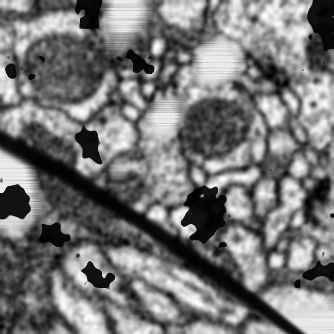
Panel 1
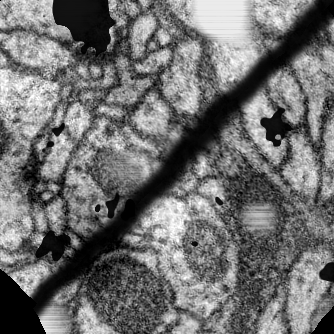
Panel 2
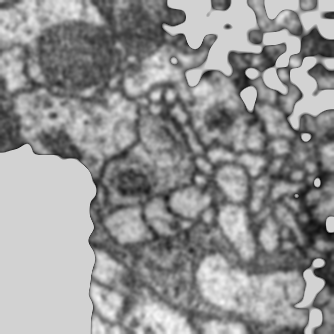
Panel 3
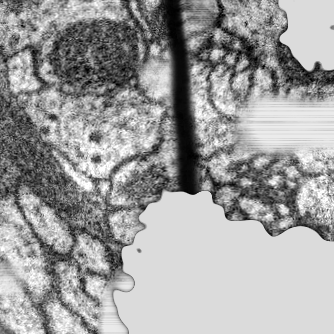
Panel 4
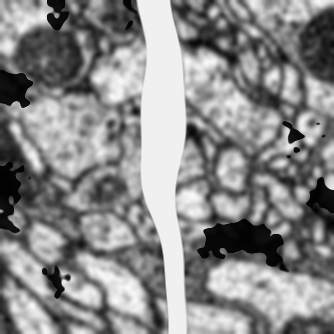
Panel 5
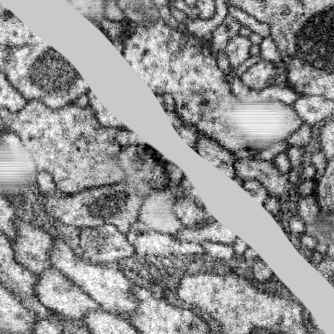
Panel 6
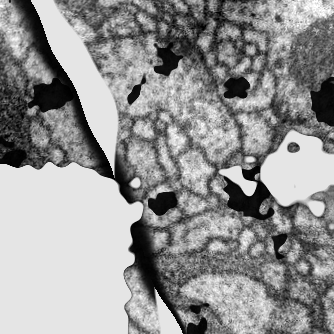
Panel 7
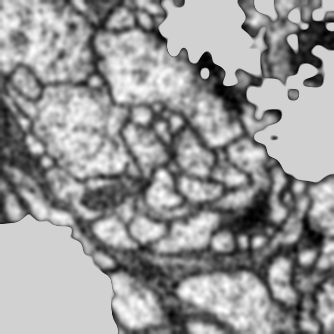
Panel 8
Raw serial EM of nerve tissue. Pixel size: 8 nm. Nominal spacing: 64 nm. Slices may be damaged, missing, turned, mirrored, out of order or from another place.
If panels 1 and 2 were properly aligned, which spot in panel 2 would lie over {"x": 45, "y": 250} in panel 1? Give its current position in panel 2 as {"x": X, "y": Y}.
{"x": 322, "y": 193}

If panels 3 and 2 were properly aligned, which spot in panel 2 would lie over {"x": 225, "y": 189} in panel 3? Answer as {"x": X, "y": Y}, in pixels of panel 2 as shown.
{"x": 170, "y": 129}

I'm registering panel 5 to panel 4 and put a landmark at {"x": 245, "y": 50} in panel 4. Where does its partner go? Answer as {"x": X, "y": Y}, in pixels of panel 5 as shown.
{"x": 270, "y": 48}

